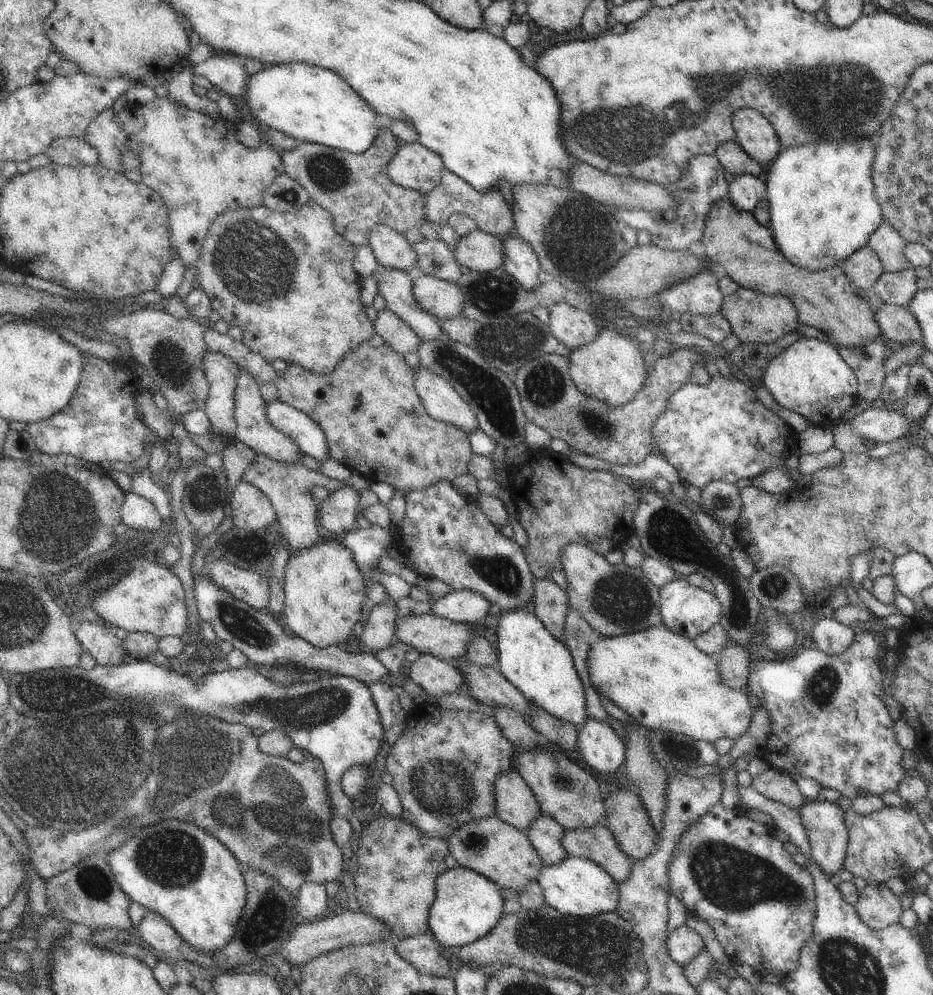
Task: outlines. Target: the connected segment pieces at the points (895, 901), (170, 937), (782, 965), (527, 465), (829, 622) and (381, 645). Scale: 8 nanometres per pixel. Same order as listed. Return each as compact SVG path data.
M867 884L866 888L862 888L859 892L860 896L854 907L866 926L874 930L884 930L892 924L900 923L903 918L900 898L885 884Z
M147 911L142 918L140 925L137 927L140 932L138 938L152 947L154 952L163 953L164 955L177 955L183 946L183 940L172 930L172 927L156 912Z
M720 801L714 804L704 816L700 816L700 820L696 820L692 826L684 828L684 832L680 832L680 840L676 840L676 850L672 852L672 862L668 866L668 878L670 878L670 894L674 898L678 898L686 907L688 914L704 920L712 927L716 939L724 949L724 953L730 958L731 963L742 963L752 966L756 973L765 976L770 972L792 972L800 966L801 952L804 945L813 933L813 922L816 916L816 891L814 886L814 878L808 869L802 868L791 857L788 851L784 849L782 836L777 834L769 826L755 822L749 818L747 812L739 807L728 808Z
M546 451L543 453L536 452L535 457L531 454L524 457L524 463L512 467L511 471L509 472L510 476L512 477L511 488L509 490L511 492L512 502L514 502L514 506L516 506L517 509L517 520L528 535L528 546L523 548L523 551L527 556L530 570L535 578L549 578L548 576L550 576L550 570L562 570L562 567L560 566L560 552L564 550L564 546L566 546L566 544L583 543L584 545L588 546L588 548L592 548L592 550L595 550L598 552L598 554L602 554L604 556L607 552L624 546L626 540L634 535L633 518L638 508L640 495L637 495L637 493L634 492L634 490L632 490L628 484L626 484L626 482L622 482L620 476L612 475L610 472L605 470L584 470L584 468L580 468L576 464L565 460L562 457L556 457L552 451Z
M826 617L825 619L817 618L809 635L818 649L828 656L836 656L852 644L855 634L856 631L851 626Z
M392 598L376 605L371 604L360 640L372 651L384 650L394 642L394 624L398 610L396 606L398 604Z

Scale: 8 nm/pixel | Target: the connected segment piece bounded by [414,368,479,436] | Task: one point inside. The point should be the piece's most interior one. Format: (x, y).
(440, 400)

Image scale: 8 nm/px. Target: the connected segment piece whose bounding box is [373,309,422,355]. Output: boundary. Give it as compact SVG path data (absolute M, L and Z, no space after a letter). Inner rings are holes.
M390 309L379 312L376 319L375 334L381 336L398 354L414 354L419 350L421 338L397 314Z

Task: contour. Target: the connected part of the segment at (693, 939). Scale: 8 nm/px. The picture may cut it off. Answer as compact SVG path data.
M685 924L676 930L672 929L666 938L666 948L668 948L670 958L682 967L692 962L704 947L702 936Z

